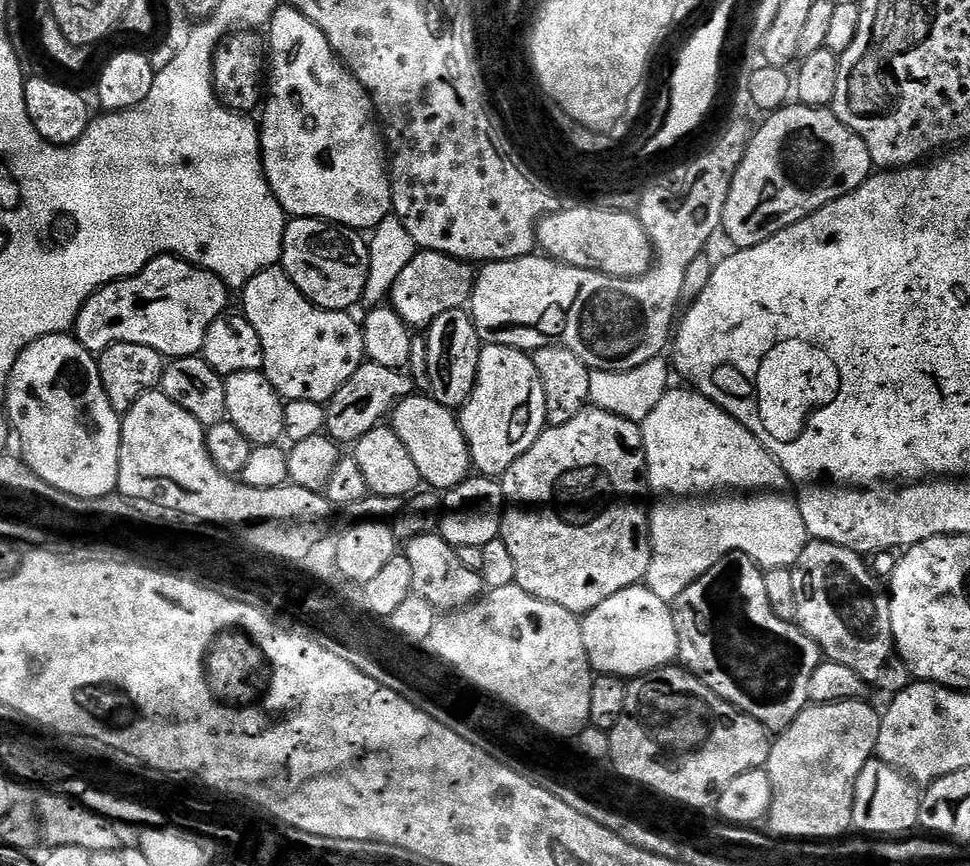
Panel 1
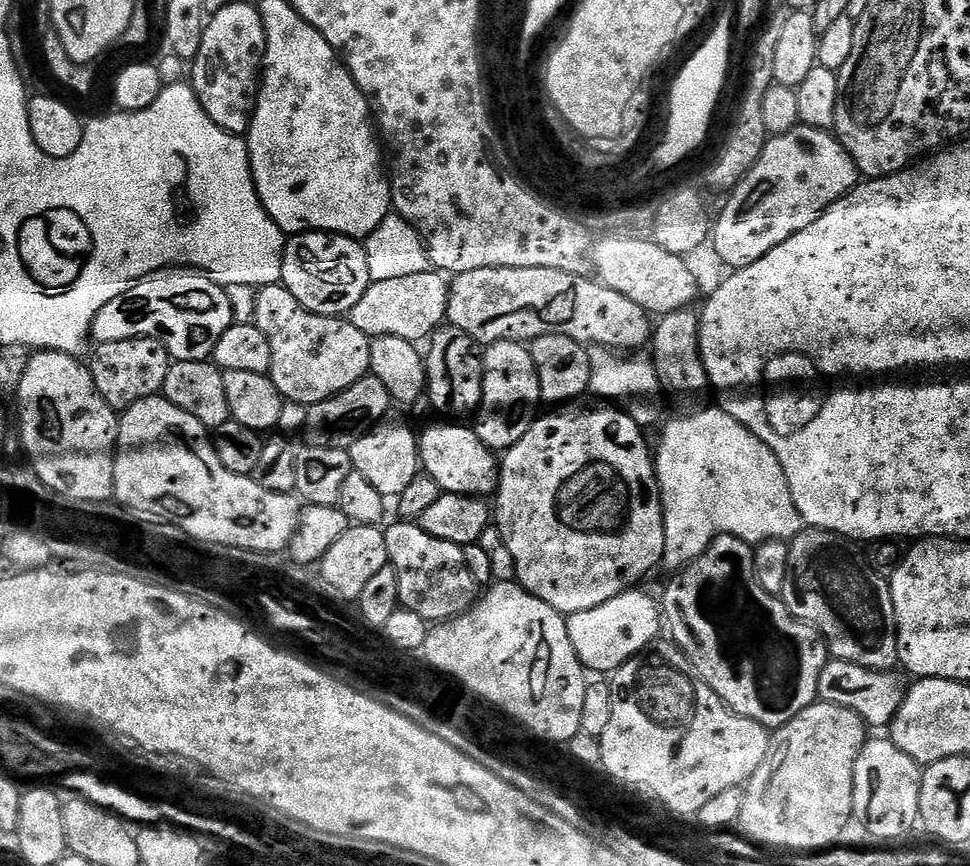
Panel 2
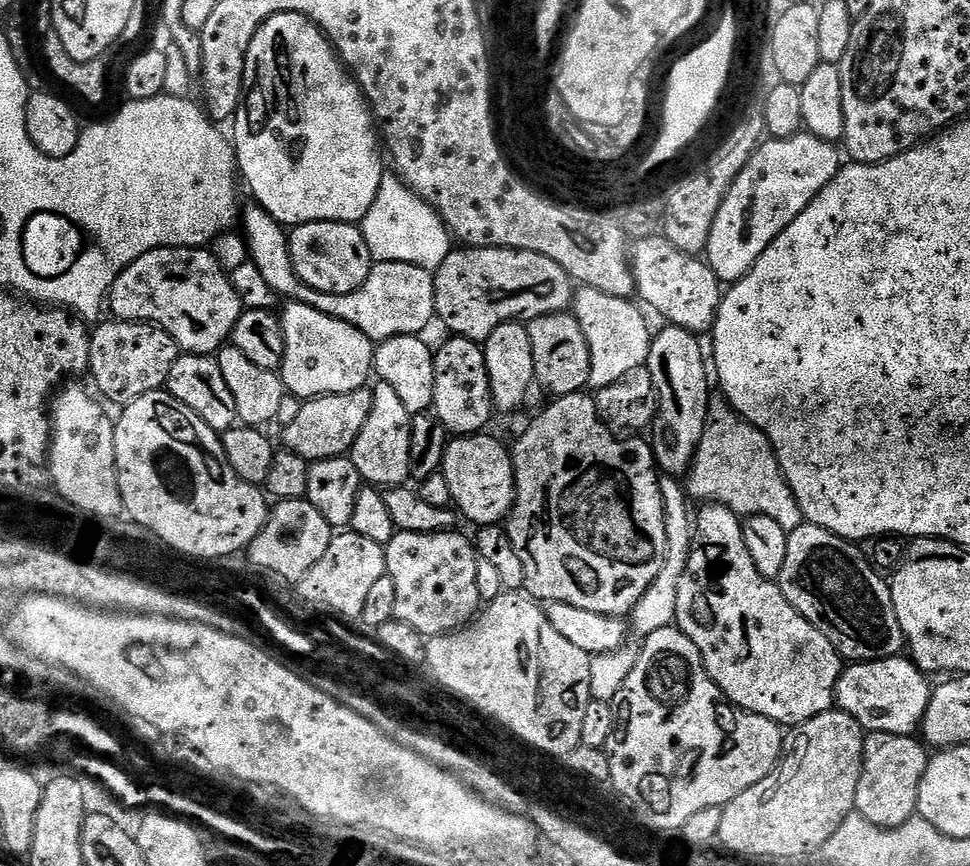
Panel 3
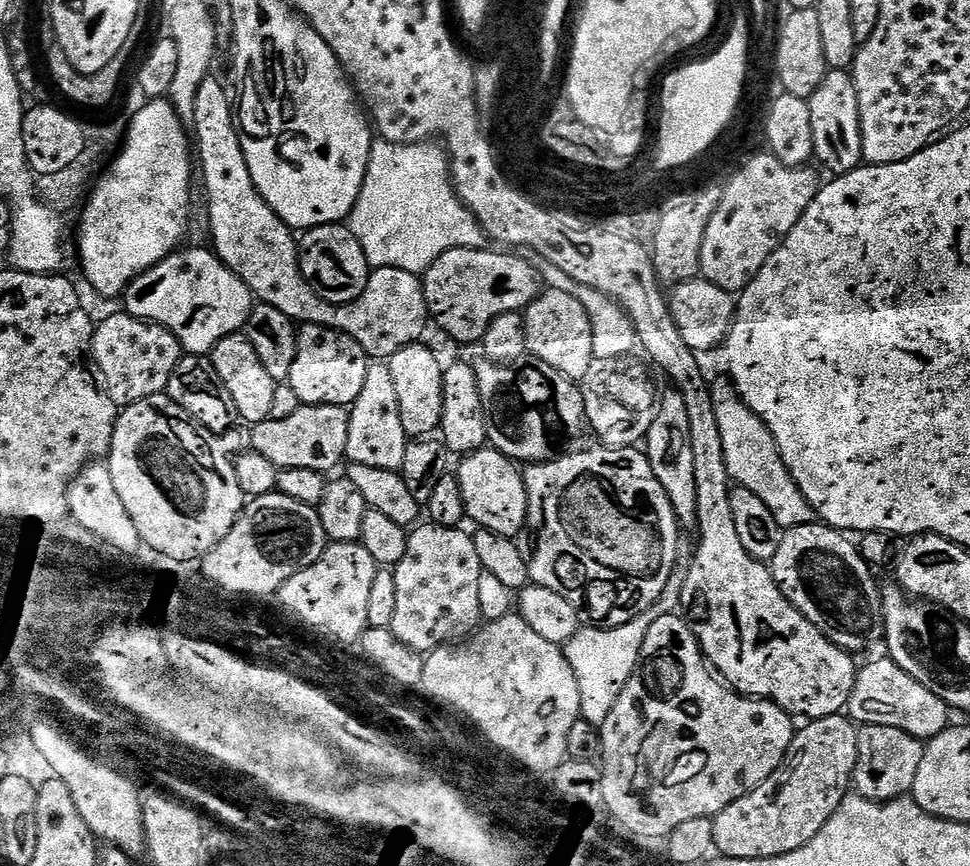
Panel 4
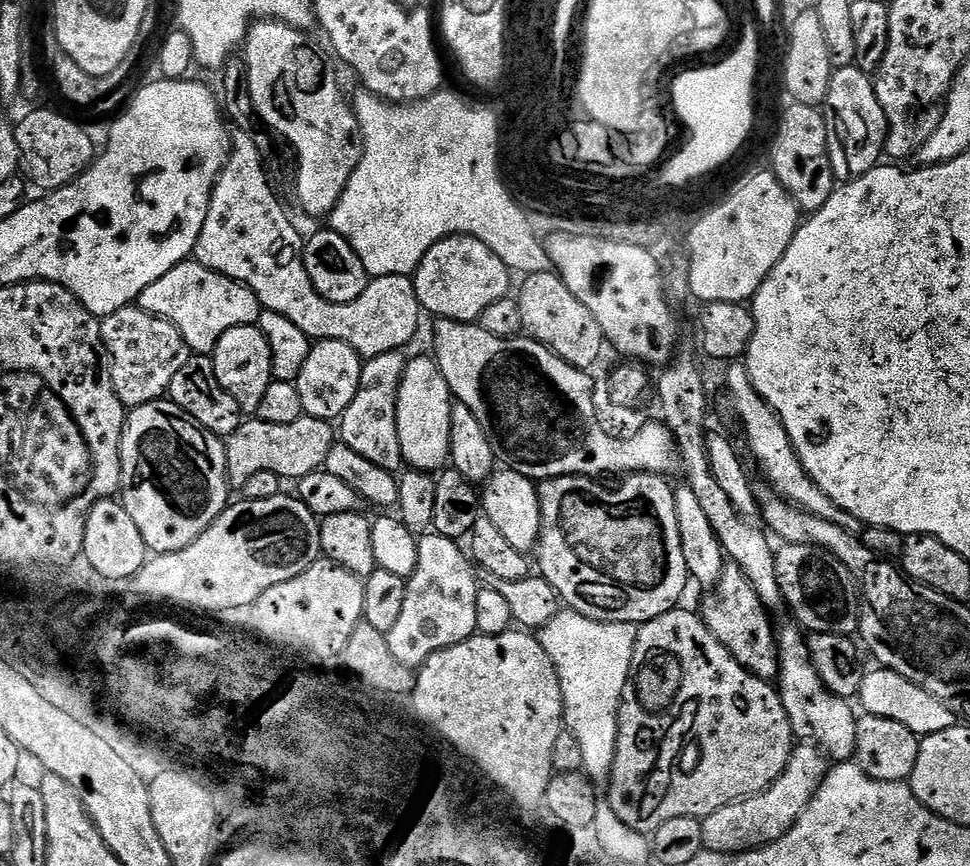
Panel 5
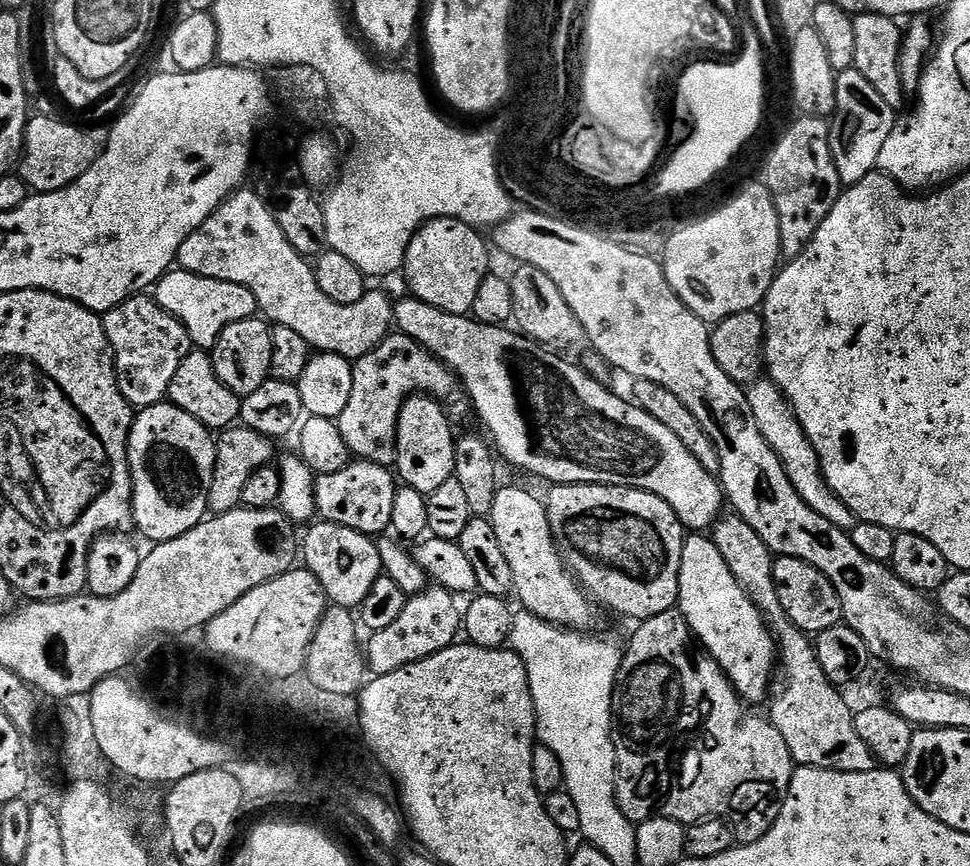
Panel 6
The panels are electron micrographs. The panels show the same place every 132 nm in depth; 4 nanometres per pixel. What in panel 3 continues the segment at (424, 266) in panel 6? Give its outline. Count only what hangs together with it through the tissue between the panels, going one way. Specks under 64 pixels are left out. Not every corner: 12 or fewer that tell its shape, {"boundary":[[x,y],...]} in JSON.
{"boundary":[[513,248],[434,269],[437,321],[483,342],[571,309],[572,277]]}

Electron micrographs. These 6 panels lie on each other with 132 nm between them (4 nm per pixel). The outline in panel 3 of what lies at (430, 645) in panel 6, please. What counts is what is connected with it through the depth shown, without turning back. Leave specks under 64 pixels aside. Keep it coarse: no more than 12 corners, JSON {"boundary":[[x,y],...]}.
{"boundary":[[460,530],[386,545],[394,617],[426,638],[481,611],[476,546]]}

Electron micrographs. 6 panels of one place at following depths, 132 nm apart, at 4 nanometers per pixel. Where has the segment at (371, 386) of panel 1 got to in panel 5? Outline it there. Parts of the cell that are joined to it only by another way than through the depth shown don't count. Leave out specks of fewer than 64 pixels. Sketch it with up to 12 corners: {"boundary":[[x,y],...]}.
{"boundary":[[245,419],[224,446],[229,485],[323,469],[334,428]]}

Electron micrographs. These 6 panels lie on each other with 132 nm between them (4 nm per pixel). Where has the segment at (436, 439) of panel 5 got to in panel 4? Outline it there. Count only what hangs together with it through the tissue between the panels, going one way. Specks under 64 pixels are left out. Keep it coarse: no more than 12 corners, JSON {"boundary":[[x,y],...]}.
{"boundary":[[424,342],[387,365],[402,430],[431,437],[444,410],[444,368]]}

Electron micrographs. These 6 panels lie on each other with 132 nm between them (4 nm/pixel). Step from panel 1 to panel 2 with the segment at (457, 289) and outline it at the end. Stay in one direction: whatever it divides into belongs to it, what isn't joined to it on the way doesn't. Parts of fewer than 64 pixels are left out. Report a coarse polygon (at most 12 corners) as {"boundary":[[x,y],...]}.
{"boundary":[[440,270],[373,280],[351,322],[369,338],[427,341],[445,323]]}

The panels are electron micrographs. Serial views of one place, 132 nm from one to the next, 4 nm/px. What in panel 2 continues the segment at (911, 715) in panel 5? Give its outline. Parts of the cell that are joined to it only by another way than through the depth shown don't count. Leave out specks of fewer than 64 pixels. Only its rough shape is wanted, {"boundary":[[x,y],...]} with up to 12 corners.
{"boundary":[[832,658],[818,678],[825,704],[887,729],[906,691],[895,671]]}

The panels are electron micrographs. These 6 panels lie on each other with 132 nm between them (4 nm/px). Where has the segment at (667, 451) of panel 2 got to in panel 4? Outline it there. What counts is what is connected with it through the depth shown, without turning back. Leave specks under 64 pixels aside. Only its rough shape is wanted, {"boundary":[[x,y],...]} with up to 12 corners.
{"boundary":[[713,391],[728,475],[782,526],[814,513],[770,430]]}

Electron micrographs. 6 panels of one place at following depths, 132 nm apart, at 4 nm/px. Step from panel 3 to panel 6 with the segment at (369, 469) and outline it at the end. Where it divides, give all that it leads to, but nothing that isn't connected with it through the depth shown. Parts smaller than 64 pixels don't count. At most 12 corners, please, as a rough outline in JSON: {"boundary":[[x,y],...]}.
{"boundary":[[389,334],[353,363],[338,421],[353,457],[396,462],[402,406],[445,398],[456,375]]}

